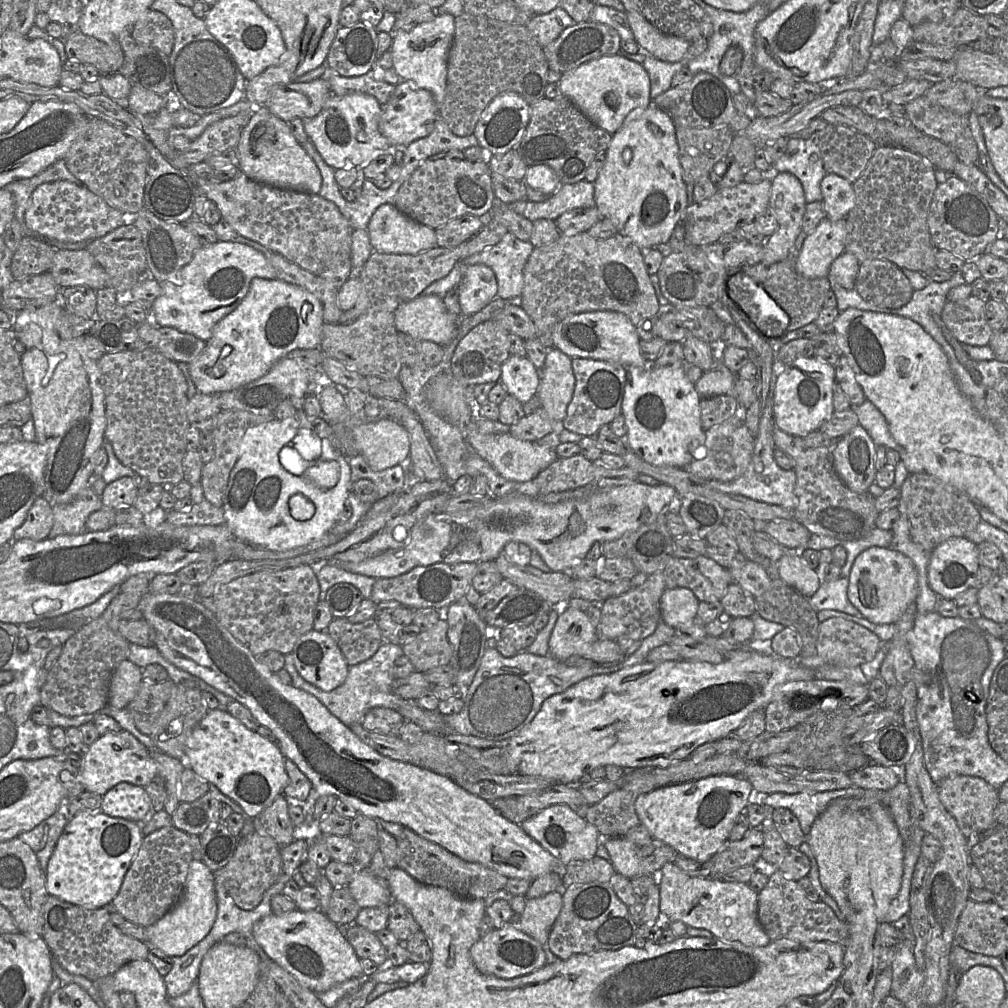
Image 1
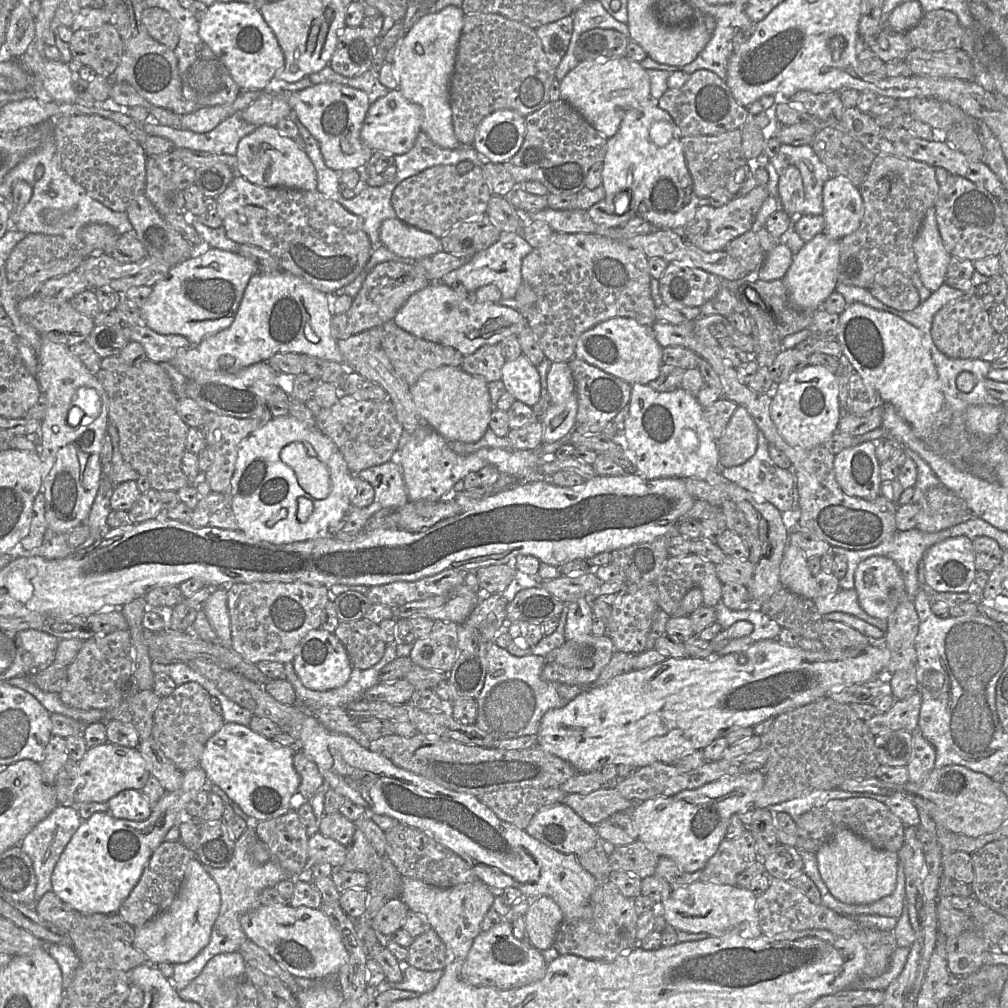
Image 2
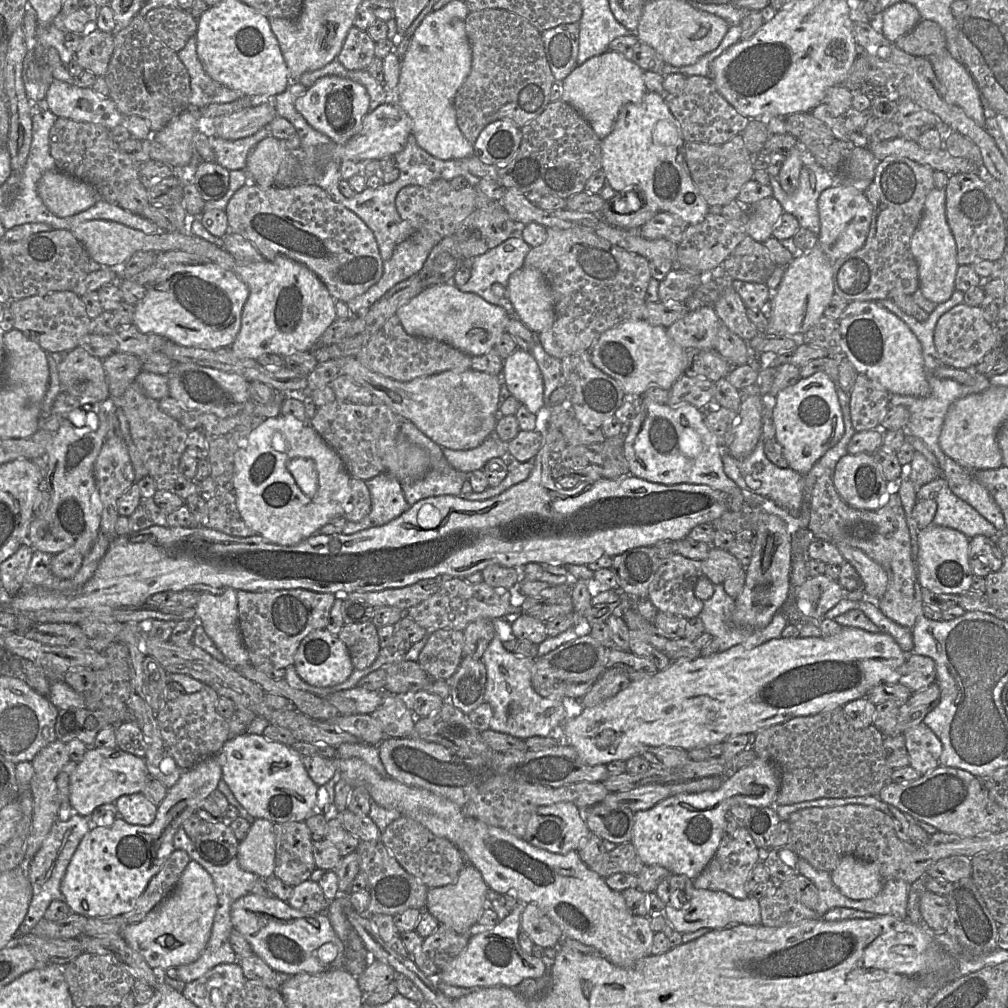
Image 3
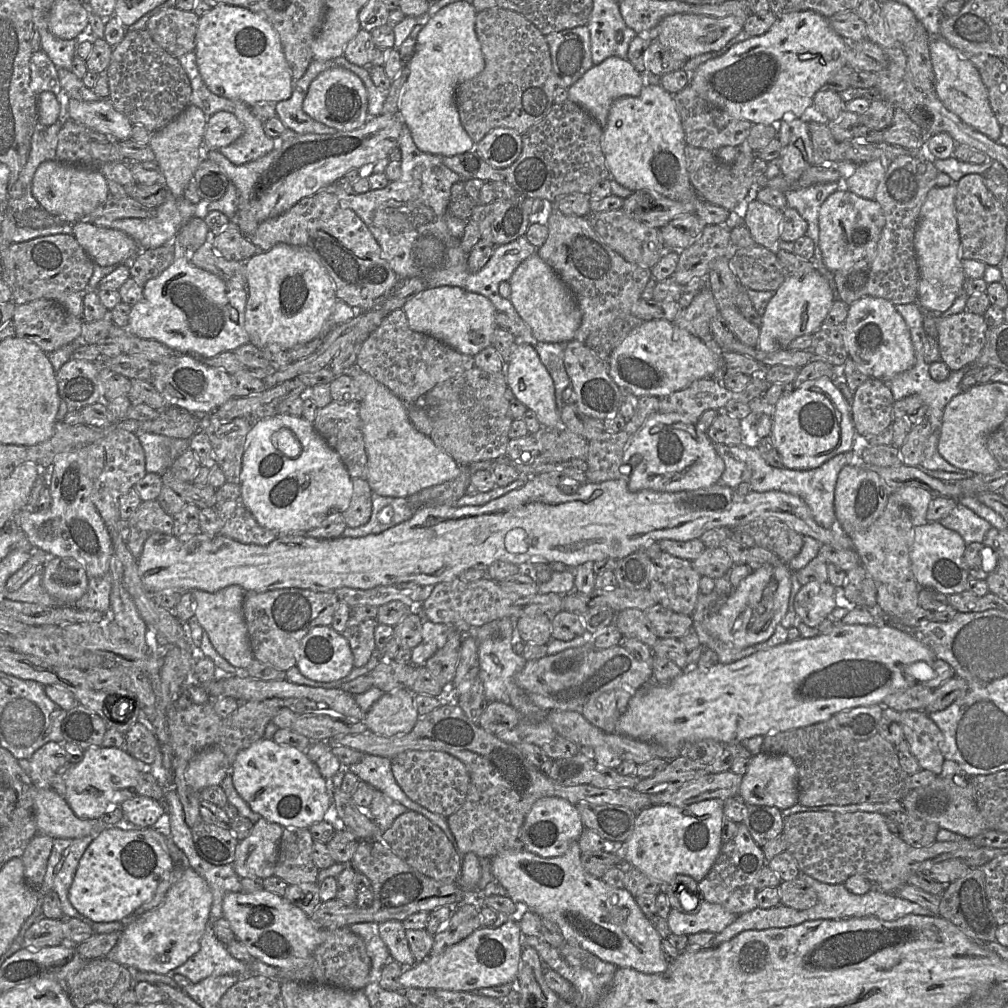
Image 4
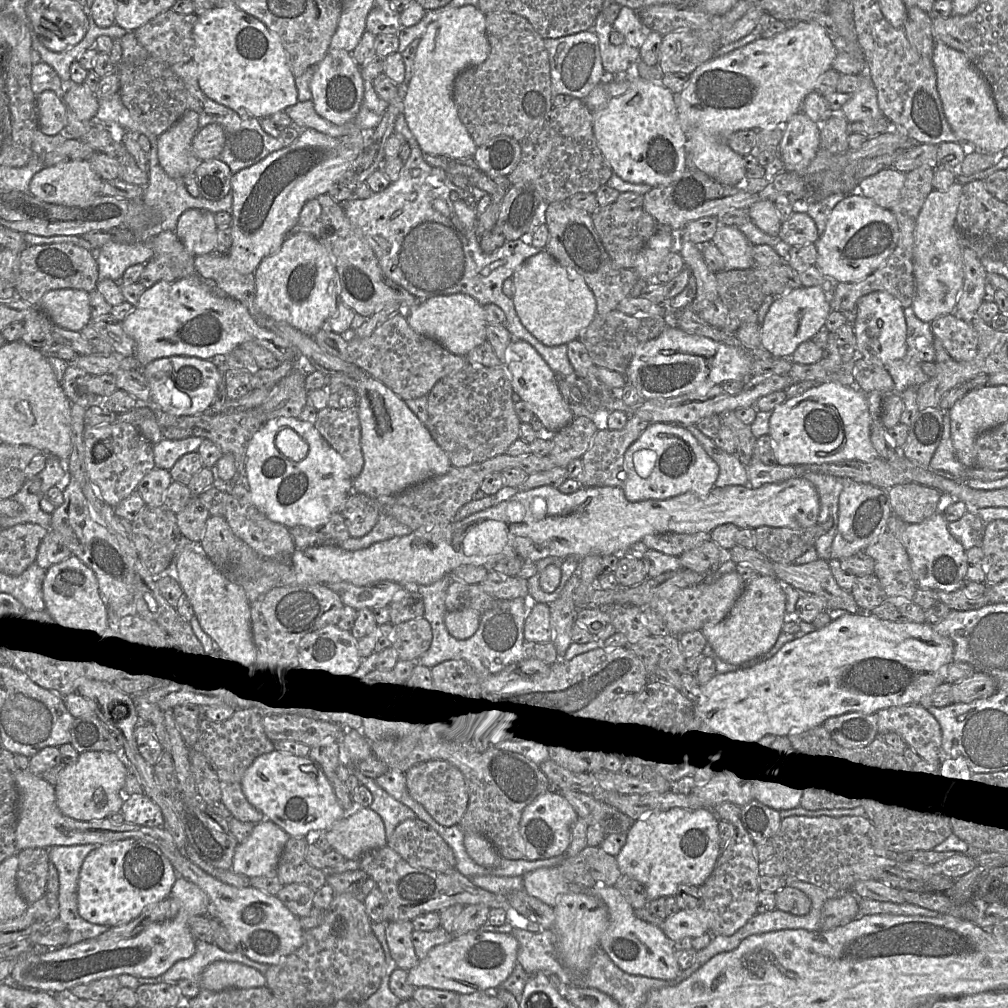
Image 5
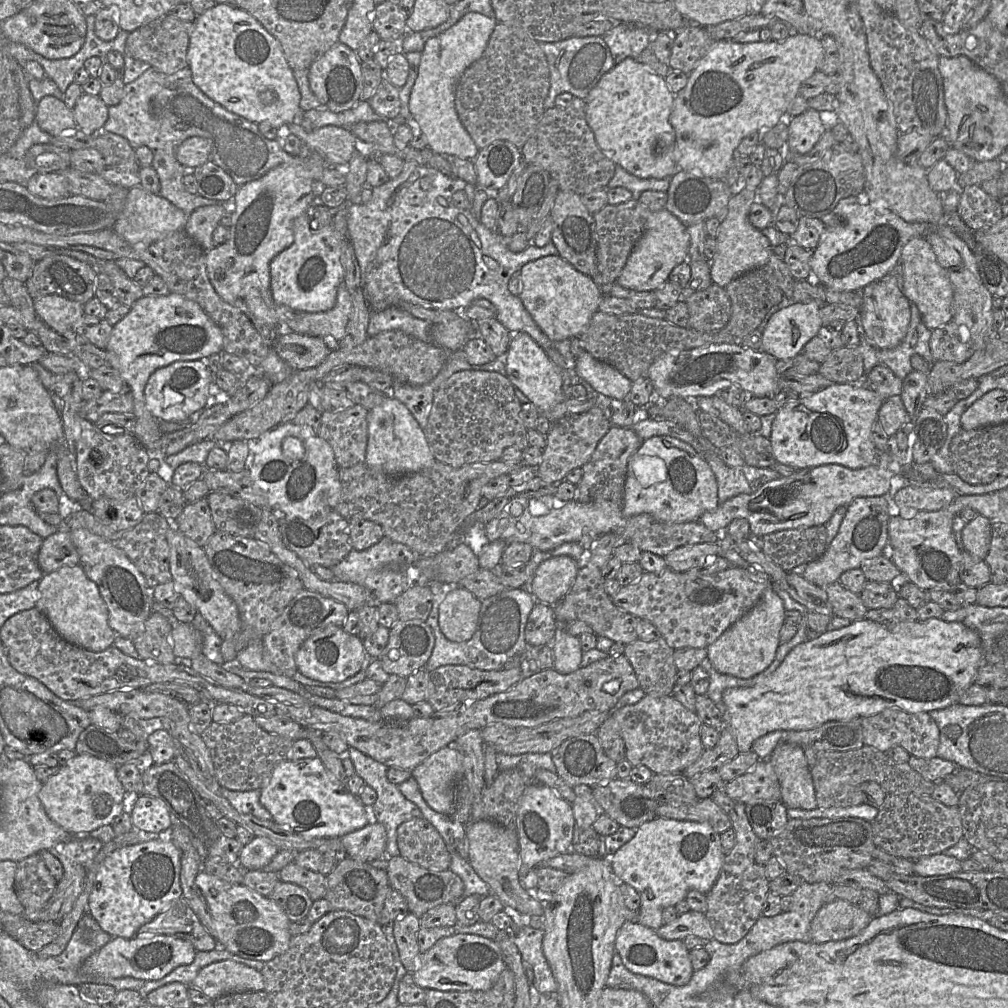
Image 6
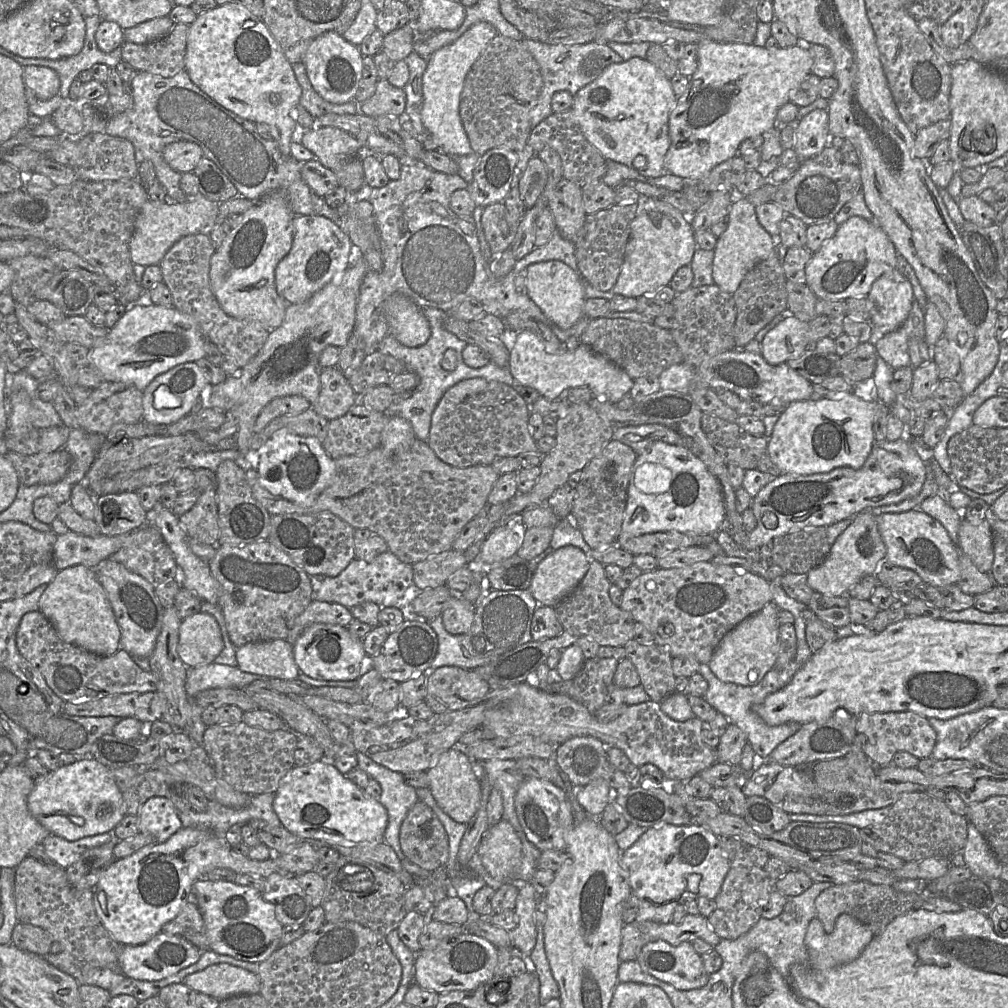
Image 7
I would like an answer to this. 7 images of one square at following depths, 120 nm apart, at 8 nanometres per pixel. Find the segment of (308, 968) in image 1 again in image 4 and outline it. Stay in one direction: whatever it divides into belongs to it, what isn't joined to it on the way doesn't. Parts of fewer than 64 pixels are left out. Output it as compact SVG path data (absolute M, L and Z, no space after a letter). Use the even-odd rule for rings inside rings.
M265 889L253 893L229 892L224 897L222 910L223 917L229 921L236 939L247 947L249 953L255 959L279 969L303 967L320 943L321 929L313 924L304 911L284 897Z

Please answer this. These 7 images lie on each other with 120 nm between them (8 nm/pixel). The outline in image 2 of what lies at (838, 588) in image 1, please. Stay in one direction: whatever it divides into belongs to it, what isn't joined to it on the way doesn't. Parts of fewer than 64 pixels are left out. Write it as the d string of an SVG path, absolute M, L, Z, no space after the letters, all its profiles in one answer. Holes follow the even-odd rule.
M855 588L849 590L839 589L833 595L816 598L814 603L821 615L829 614L831 612L847 613L879 628L886 633L887 620L874 618L868 615L859 604Z

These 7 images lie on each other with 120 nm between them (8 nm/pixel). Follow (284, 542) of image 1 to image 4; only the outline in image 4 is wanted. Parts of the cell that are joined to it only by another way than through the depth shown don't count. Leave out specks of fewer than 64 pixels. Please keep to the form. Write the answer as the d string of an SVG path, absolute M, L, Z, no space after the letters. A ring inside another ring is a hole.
M288 414L259 421L248 433L240 474L242 499L257 522L280 534L305 533L314 529L331 512L343 512L350 504L352 478L339 454L302 416ZM289 429L301 444L301 454L289 458L271 442L274 432Z

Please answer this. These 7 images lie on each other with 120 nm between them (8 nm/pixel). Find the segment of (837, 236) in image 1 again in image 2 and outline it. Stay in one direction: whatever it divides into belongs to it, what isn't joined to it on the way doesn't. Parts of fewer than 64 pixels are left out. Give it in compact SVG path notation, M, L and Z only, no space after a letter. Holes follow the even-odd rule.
M824 232L805 242L800 251L793 255L791 265L782 279L791 304L805 310L817 311L822 308L838 284L839 257L840 240L831 239Z

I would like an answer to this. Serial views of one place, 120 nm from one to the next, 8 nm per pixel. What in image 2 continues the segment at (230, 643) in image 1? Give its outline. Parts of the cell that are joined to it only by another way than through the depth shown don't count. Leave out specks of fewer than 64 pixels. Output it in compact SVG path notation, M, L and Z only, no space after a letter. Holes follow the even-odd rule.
M313 714L305 717L298 739L302 744L301 751L316 763L325 779L310 801L318 823L326 815L324 798L327 791L332 788L355 804L363 806L367 811L390 816L400 823L421 830L464 859L477 878L491 889L503 890L514 887L526 898L548 896L558 904L564 918L579 919L584 916L584 909L599 881L580 865L576 855L554 850L530 836L525 830L499 819L478 797L447 789L425 776L396 766L384 756L362 747L350 736L329 731Z

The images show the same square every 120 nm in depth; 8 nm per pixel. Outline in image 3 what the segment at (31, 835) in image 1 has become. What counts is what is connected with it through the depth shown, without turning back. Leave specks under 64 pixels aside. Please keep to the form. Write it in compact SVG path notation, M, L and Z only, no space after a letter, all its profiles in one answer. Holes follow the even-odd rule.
M76 812L66 821L56 820L53 823L41 848L28 866L28 878L32 887L32 899L27 915L19 927L18 936L32 932L35 925L43 918L47 907L53 900L63 900L60 886L70 860L82 838L95 826L97 825L92 824L88 818Z

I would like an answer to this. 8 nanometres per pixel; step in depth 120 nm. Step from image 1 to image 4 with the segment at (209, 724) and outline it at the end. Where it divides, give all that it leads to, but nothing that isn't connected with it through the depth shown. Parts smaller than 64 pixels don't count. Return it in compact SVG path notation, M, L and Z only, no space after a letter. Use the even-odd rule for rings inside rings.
M263 738L239 752L231 765L231 777L237 793L253 812L283 828L309 829L313 824L324 820L324 814L332 804L326 790L326 779L320 774L318 767L308 758L307 754L294 747L277 744L273 739Z

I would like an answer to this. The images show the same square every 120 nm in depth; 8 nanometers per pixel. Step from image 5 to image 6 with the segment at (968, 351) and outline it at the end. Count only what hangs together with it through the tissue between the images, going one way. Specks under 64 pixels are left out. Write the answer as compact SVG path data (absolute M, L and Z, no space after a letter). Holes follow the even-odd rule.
M950 321L946 325L932 330L930 349L933 361L950 361L963 363L968 360L975 351L969 343L963 343L958 338L959 326Z

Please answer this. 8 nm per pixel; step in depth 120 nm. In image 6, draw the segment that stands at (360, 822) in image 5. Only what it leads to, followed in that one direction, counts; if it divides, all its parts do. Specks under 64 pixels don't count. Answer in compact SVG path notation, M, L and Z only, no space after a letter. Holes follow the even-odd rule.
M369 822L364 827L343 835L339 838L344 855L362 862L368 862L373 867L386 870L387 833L379 822Z

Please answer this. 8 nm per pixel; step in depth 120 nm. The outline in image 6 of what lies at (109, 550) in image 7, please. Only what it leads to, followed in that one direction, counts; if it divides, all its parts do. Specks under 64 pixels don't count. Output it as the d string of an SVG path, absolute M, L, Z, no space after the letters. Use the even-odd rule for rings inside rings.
M59 527L58 531L43 540L38 554L38 564L43 574L63 566L76 566L80 557L74 546L69 530Z

